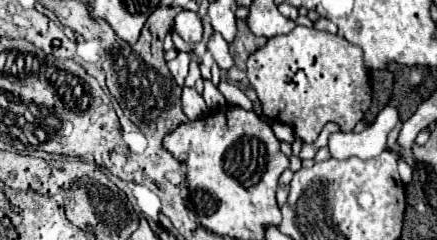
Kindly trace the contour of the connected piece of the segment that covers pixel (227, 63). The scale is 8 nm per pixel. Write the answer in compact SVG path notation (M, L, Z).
M213 32L209 42L207 42L207 48L209 52L213 54L215 62L219 64L221 72L227 72L231 66L233 66L233 56L229 52L229 44L225 42L225 38L219 34L219 32Z

